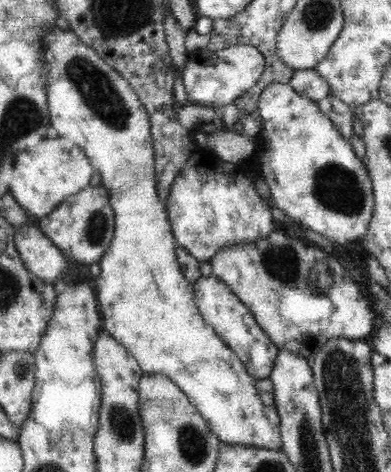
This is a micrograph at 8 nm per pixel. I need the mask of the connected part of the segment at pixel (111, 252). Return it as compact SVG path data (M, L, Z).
M58 28L52 30L50 34L46 32L46 40L42 46L42 54L44 58L44 66L48 70L48 106L50 106L50 120L54 130L58 132L60 138L68 138L72 140L78 148L88 150L87 158L93 170L100 174L101 186L104 187L110 195L111 207L114 211L114 236L110 246L100 259L100 275L96 278L96 296L99 305L99 312L101 313L104 322L104 330L108 331L111 336L122 347L128 350L137 363L141 366L144 373L161 374L175 382L180 387L182 392L186 393L189 401L198 410L198 413L206 420L212 432L225 443L233 445L250 445L251 447L258 447L261 449L276 450L280 449L281 444L281 430L280 418L275 407L268 407L260 398L257 389L257 379L255 379L244 366L240 357L236 355L227 345L222 338L218 337L217 332L203 320L197 303L194 298L194 284L188 282L180 268L177 254L175 236L173 235L167 212L157 193L156 188L156 171L155 171L155 150L153 149L153 141L151 140L151 122L148 111L144 108L143 102L140 102L136 91L130 86L130 83L122 77L118 72L110 66L100 55L90 46L86 46L81 40L78 40L76 33L68 28Z

